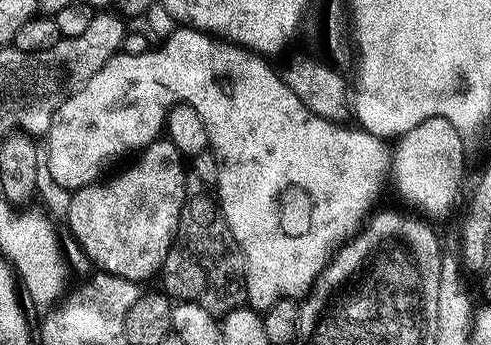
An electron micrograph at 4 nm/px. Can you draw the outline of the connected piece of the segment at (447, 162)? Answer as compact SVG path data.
M430 118L394 143L395 190L409 205L416 206L420 215L428 219L443 218L454 208L459 198L459 173L463 170L462 141L464 139L453 124Z

